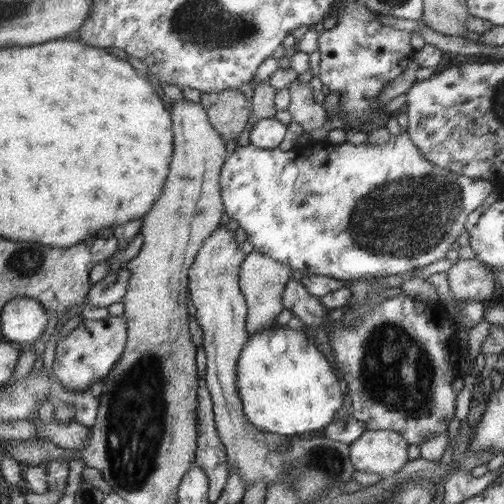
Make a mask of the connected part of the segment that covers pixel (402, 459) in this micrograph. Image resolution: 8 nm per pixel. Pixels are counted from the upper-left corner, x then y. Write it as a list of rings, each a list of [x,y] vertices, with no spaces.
[[[366,429],[356,442],[349,444],[349,455],[355,469],[384,478],[404,470],[410,461],[408,446],[401,433]]]

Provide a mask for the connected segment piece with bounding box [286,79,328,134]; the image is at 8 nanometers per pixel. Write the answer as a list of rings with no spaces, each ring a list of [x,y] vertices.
[[[296,79],[286,90],[289,95],[287,110],[292,120],[300,124],[308,134],[322,127],[328,114],[324,107],[314,100],[310,83],[302,84]]]

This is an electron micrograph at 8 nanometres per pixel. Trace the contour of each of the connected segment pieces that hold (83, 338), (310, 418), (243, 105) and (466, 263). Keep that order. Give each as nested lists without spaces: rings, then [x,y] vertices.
[[[123,315],[108,316],[101,320],[83,318],[68,336],[57,340],[52,372],[66,388],[85,391],[98,380],[108,379],[128,344],[128,320]]]
[[[277,325],[249,336],[238,360],[237,388],[245,415],[258,429],[282,436],[320,437],[347,401],[339,376],[306,329],[297,332],[288,326]]]
[[[222,90],[212,95],[209,119],[225,142],[234,142],[246,129],[252,106],[249,95],[240,90]]]
[[[459,259],[448,270],[447,280],[451,293],[458,300],[491,300],[496,290],[496,271],[478,260]]]

